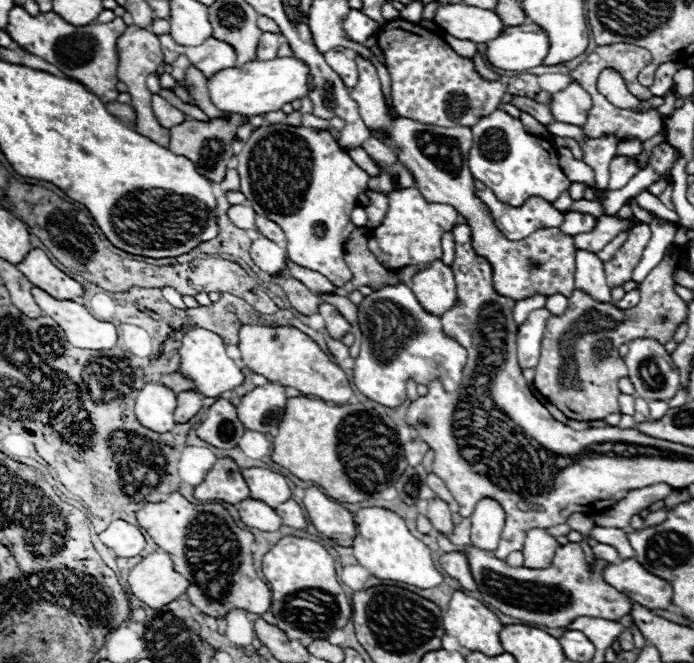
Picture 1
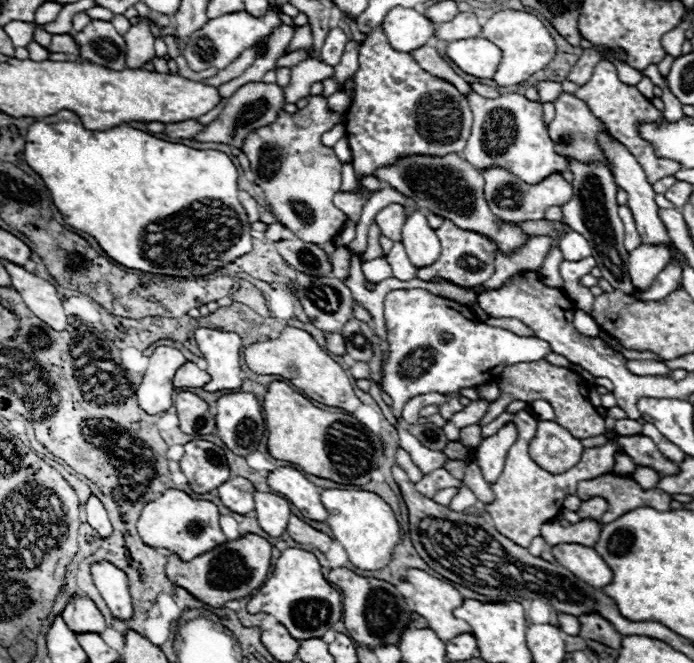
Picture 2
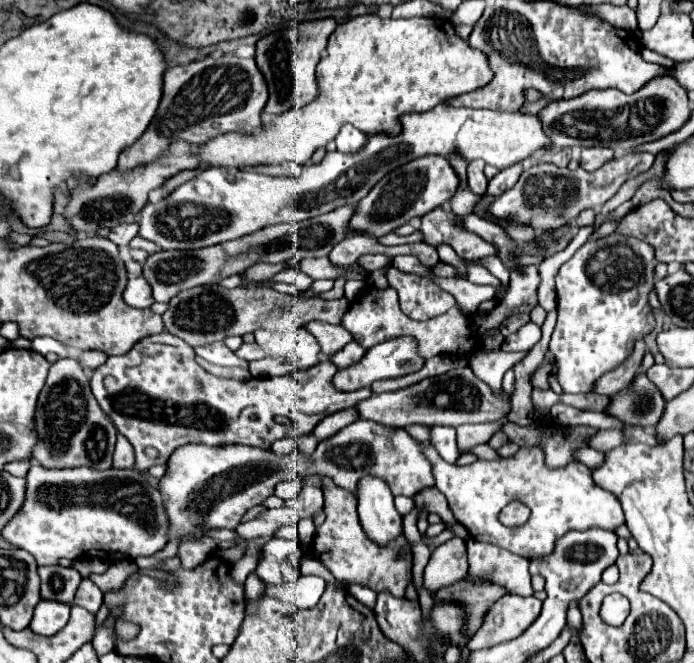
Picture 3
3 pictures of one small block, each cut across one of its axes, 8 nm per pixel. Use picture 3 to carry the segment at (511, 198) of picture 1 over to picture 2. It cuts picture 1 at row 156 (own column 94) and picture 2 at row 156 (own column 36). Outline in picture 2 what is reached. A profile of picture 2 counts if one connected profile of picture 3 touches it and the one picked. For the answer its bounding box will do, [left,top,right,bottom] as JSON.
[462,90,568,184]

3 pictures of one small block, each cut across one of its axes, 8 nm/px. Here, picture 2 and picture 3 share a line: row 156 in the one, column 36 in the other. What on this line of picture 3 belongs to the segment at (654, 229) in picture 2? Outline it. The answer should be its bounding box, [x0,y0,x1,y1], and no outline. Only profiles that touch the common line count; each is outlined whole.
[30,600,70,636]

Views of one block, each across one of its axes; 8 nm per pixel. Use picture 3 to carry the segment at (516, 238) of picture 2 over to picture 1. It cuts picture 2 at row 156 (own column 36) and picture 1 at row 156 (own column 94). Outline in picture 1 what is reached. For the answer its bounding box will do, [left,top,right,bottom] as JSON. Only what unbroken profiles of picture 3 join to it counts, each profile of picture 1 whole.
[352,56,574,300]

